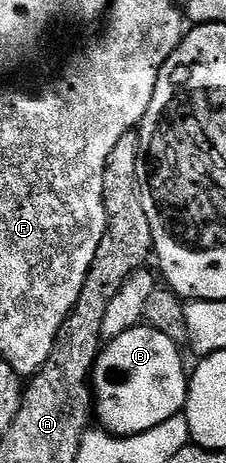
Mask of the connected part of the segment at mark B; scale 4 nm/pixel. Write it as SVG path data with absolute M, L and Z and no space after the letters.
M145 325L128 329L120 337L109 340L98 353L92 376L92 395L96 400L96 419L110 434L116 436L139 435L156 425L164 425L168 417L179 414L186 405L188 367L182 364L179 344L174 343L164 333Z

